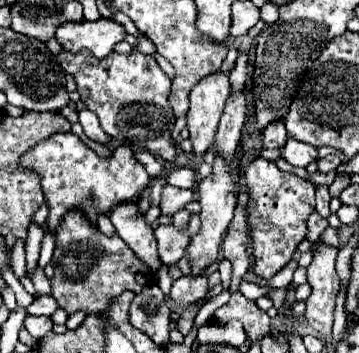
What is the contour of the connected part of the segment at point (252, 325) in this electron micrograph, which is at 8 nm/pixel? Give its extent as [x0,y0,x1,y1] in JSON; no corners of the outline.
[211,291,271,337]

